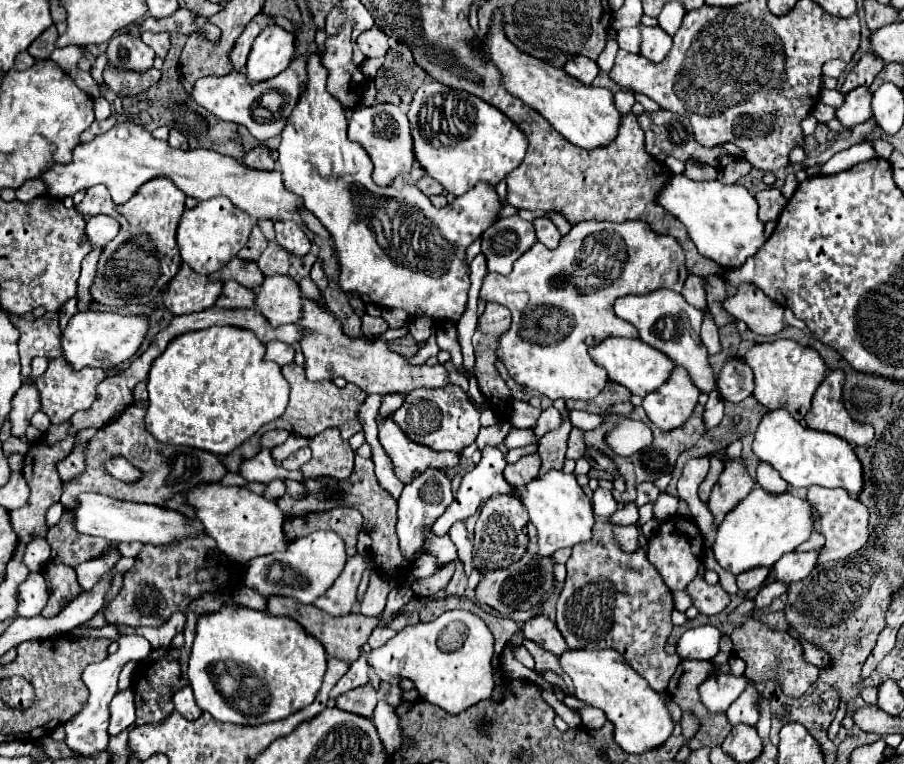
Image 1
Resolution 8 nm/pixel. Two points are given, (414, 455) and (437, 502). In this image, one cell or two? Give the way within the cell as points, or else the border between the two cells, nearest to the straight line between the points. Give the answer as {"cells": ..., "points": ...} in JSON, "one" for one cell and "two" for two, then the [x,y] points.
{"cells":"two","points":[[404,485],[409,484],[409,482],[412,482],[415,478],[417,478],[417,476],[424,474],[426,471],[429,471],[430,469],[445,471]]}

